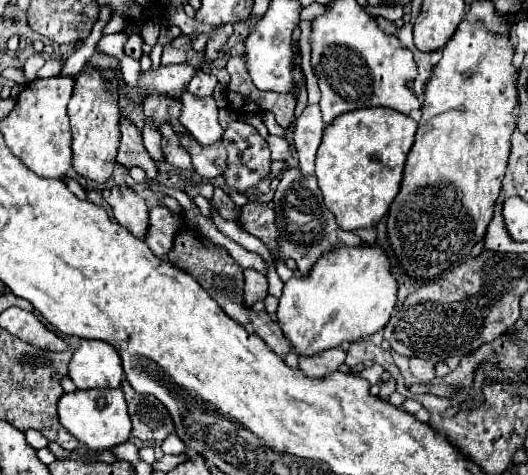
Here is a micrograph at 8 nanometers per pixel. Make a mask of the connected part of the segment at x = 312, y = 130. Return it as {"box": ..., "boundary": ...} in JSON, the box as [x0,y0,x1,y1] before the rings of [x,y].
{"box":[293,105,325,175],"boundary":[[[307,105],[297,119],[293,131],[293,149],[297,153],[297,161],[301,171],[313,175],[315,173],[315,153],[323,137],[325,123],[321,119],[319,105]]]}

